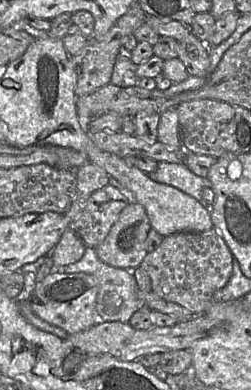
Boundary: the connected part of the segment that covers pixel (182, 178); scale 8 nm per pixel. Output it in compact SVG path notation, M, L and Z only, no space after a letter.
M158 162L156 170L148 176L157 183L173 186L190 195L212 214L213 205L206 202L202 196L203 188L210 187L206 177L195 175L184 164L169 162Z

